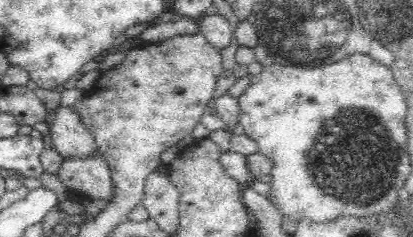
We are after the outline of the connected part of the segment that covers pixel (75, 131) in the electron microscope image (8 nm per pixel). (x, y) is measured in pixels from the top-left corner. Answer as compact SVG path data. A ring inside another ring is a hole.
M59 106L46 113L53 148L65 157L87 157L97 154L93 136L72 107Z

